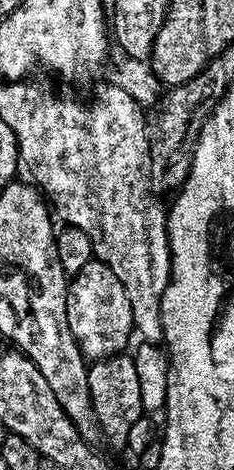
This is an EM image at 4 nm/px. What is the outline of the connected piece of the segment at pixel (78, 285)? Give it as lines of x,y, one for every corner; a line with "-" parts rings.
93,259
89,266
70,277
67,286
67,317
69,318
69,330
73,330
73,338
77,346
83,351
88,361
104,360
110,356
120,355
127,344
127,339
133,336
135,323
133,322
133,310
129,310
129,297
125,295
125,286
109,266
105,266
100,260

